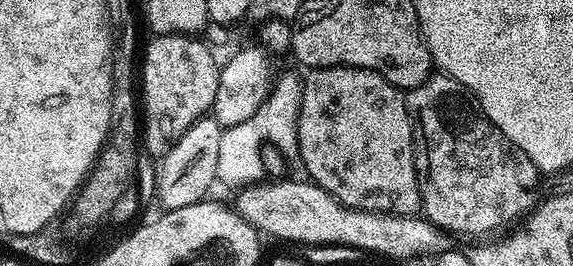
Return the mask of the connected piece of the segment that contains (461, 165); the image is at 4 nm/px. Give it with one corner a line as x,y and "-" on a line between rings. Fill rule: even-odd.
431,74
418,88
405,92
406,108
414,130
414,164
418,188
422,194
421,210
435,228
454,235
490,235
518,218
529,216
540,202
538,178
540,172
533,159
524,153
480,109
474,96
458,84
451,75

